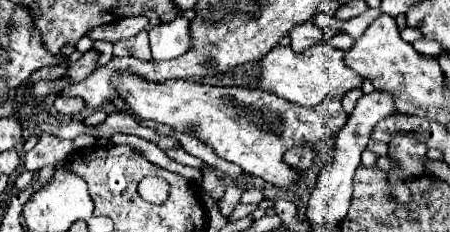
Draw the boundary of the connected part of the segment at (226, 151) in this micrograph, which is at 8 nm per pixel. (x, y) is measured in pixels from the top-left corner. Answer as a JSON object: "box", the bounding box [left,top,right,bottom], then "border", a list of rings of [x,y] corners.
{"box":[111,71,347,190],"border":[[[117,71],[111,83],[139,117],[169,125],[181,133],[193,129],[191,135],[209,145],[219,157],[240,166],[248,176],[260,177],[281,190],[288,190],[299,178],[299,172],[283,161],[283,153],[295,145],[317,147],[347,123],[341,97],[329,97],[323,107],[305,109],[261,89],[211,87],[191,79],[151,83],[131,71]]]}

